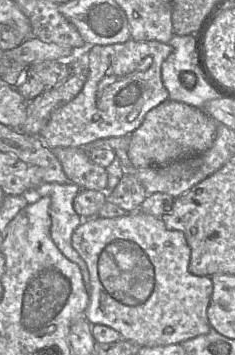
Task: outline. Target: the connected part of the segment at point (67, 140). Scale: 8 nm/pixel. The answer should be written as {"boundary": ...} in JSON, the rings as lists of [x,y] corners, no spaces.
{"boundary":[[[129,39],[120,44],[87,46],[85,49],[86,82],[78,95],[54,110],[40,138],[52,150],[85,147],[95,140],[131,135],[143,122],[145,115],[168,98],[161,79],[161,65],[172,53],[169,43],[158,41],[137,42]]]}

